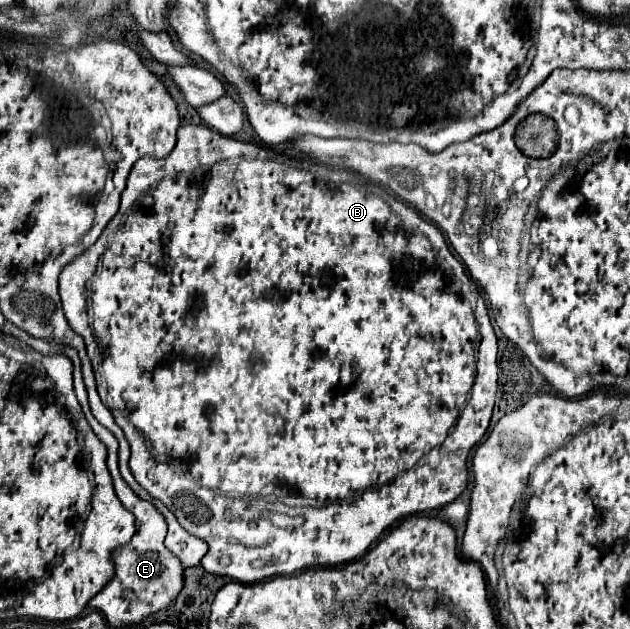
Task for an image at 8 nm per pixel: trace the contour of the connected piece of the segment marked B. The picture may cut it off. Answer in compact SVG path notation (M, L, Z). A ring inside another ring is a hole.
M184 125L184 127L178 129L178 143L176 143L174 151L172 151L166 159L142 157L142 159L138 159L138 161L134 163L132 173L128 175L128 185L126 185L126 189L122 191L120 211L116 213L116 217L108 223L108 227L104 229L104 233L100 235L100 239L92 245L92 249L88 249L82 257L78 257L78 263L72 261L72 263L66 265L64 271L60 273L60 297L62 297L64 313L66 313L66 319L68 319L70 327L72 327L78 335L82 335L84 341L86 341L86 351L88 351L88 357L90 357L90 363L92 363L92 369L94 369L94 377L96 377L96 383L98 383L98 391L102 393L102 397L104 397L104 401L106 401L104 391L106 391L106 383L108 383L108 393L110 393L112 399L114 399L114 407L116 407L116 409L122 409L122 413L126 413L126 417L122 417L120 411L116 411L112 405L108 405L110 411L112 411L112 415L114 415L114 419L116 419L116 423L122 427L122 431L124 431L126 437L128 437L128 443L130 443L130 449L132 449L132 455L130 455L130 469L132 469L134 479L136 479L152 497L160 499L160 501L176 515L178 523L180 523L188 533L192 533L192 535L204 539L204 541L210 545L210 551L208 551L206 557L202 559L202 567L204 567L206 571L216 573L216 575L226 575L226 577L238 579L240 583L246 583L246 585L256 583L256 581L262 581L262 579L268 579L268 577L272 577L272 575L292 575L292 573L298 573L298 571L308 569L308 567L334 567L334 565L340 565L340 563L348 563L348 561L352 561L352 559L356 559L356 557L362 557L362 555L370 549L370 545L372 545L390 525L394 525L396 521L400 521L400 519L404 519L404 517L410 517L410 515L416 515L416 513L428 513L428 511L432 511L432 509L444 507L446 503L454 501L454 499L466 489L466 485L468 485L468 455L470 455L470 451L480 443L480 439L484 437L484 433L486 433L486 429L488 429L488 425L490 425L490 417L492 417L492 409L494 409L494 399L496 399L498 391L498 339L496 335L494 335L494 329L491 325L488 311L486 311L486 303L484 303L485 298L477 284L467 275L465 268L458 263L458 259L454 259L454 255L448 251L440 229L435 227L432 222L422 217L416 209L412 209L410 205L397 198L388 187L382 187L382 185L378 185L378 183L372 183L370 179L362 177L371 185L370 187L375 187L375 185L379 187L380 190L376 190L376 192L372 193L372 191L368 189L368 185L364 185L364 181L360 181L360 177L354 177L354 171L351 171L353 173L344 173L342 167L332 167L332 165L326 165L326 163L324 163L324 165L325 166L322 166L313 161L306 162L304 160L301 161L296 158L290 158L283 153L274 152L271 149L251 142L220 135L220 133L216 133L216 131L212 131L210 127L204 127L204 125ZM142 193L146 193L144 199L140 201L140 205L138 205L136 209L130 211L130 205L132 205L138 197L142 197ZM402 257L404 257L404 273L396 271L396 261L398 261L400 267L402 267ZM153 449L154 453L158 455L158 459L176 459L175 461L167 462L173 462L181 473L176 473L168 463L156 461L152 452Z

